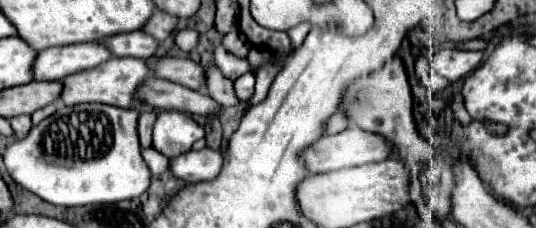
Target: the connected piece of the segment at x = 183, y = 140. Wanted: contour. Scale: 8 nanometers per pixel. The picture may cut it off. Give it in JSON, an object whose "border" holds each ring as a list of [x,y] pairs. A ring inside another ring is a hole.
{"border":[[[167,110],[157,116],[153,128],[153,148],[167,158],[175,158],[191,150],[193,142],[201,140],[205,130],[185,112]]]}

